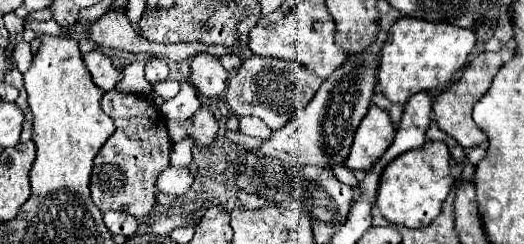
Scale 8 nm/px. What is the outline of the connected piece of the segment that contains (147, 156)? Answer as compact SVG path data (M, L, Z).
M111 90L103 96L101 106L103 112L113 118L117 130L95 156L91 174L91 198L101 212L119 210L135 218L149 216L155 206L157 176L169 166L169 152L173 146L165 126L167 120L161 110L141 94Z

